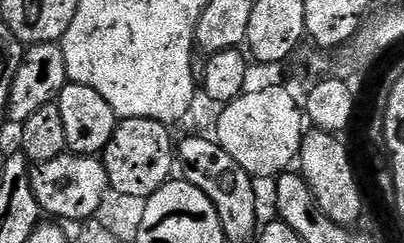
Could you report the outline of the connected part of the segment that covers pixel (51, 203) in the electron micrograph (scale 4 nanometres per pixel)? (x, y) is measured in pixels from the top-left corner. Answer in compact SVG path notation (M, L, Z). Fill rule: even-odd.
M71 153L54 157L54 161L31 164L30 185L45 216L56 221L69 219L81 224L95 216L96 210L102 203L102 197L110 190L106 169L97 156Z

